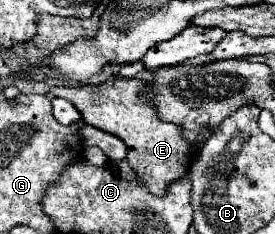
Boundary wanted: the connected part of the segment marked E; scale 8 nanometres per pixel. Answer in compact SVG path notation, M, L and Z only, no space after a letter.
M109 78L103 84L85 84L85 86L63 86L51 88L49 96L69 100L83 116L83 122L103 132L115 134L127 146L127 162L135 168L139 180L149 188L151 194L163 196L167 186L189 172L189 162L197 152L195 146L181 138L181 130L171 122L161 122L155 116L155 110L139 98L143 90L143 80L139 78Z

